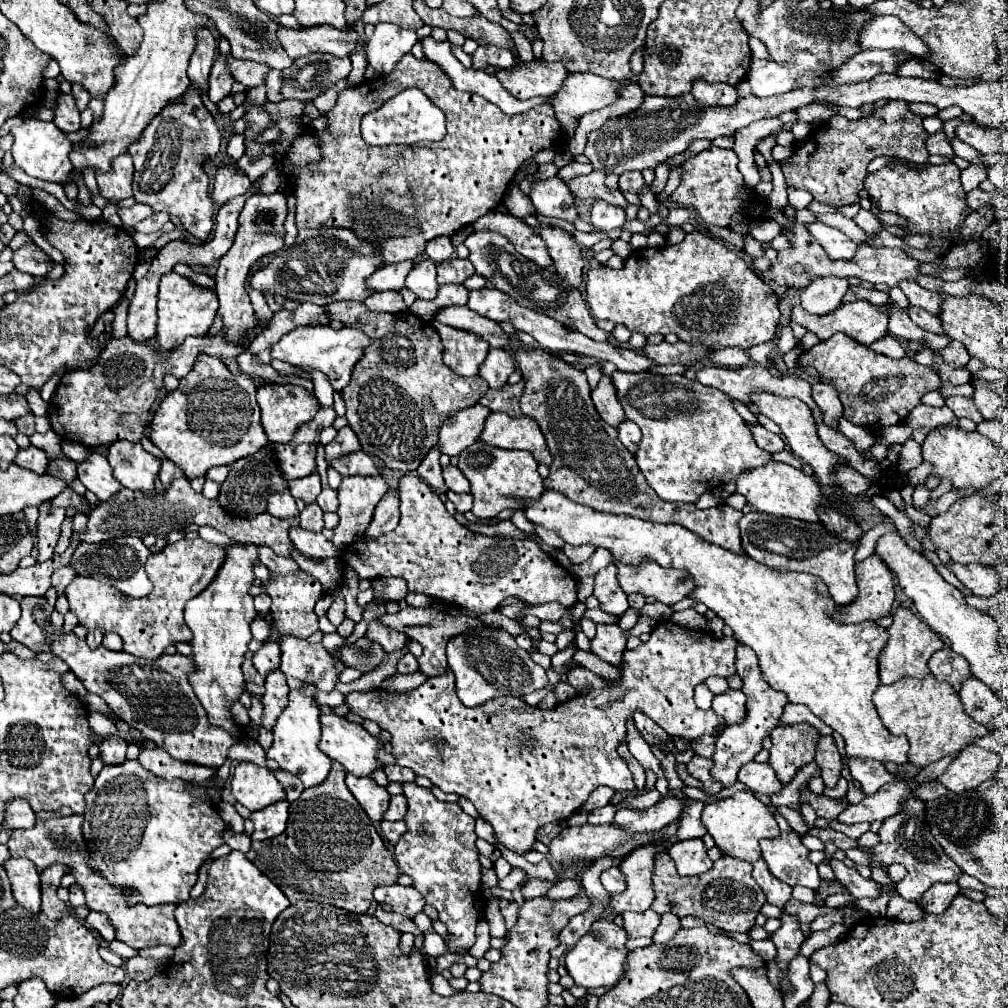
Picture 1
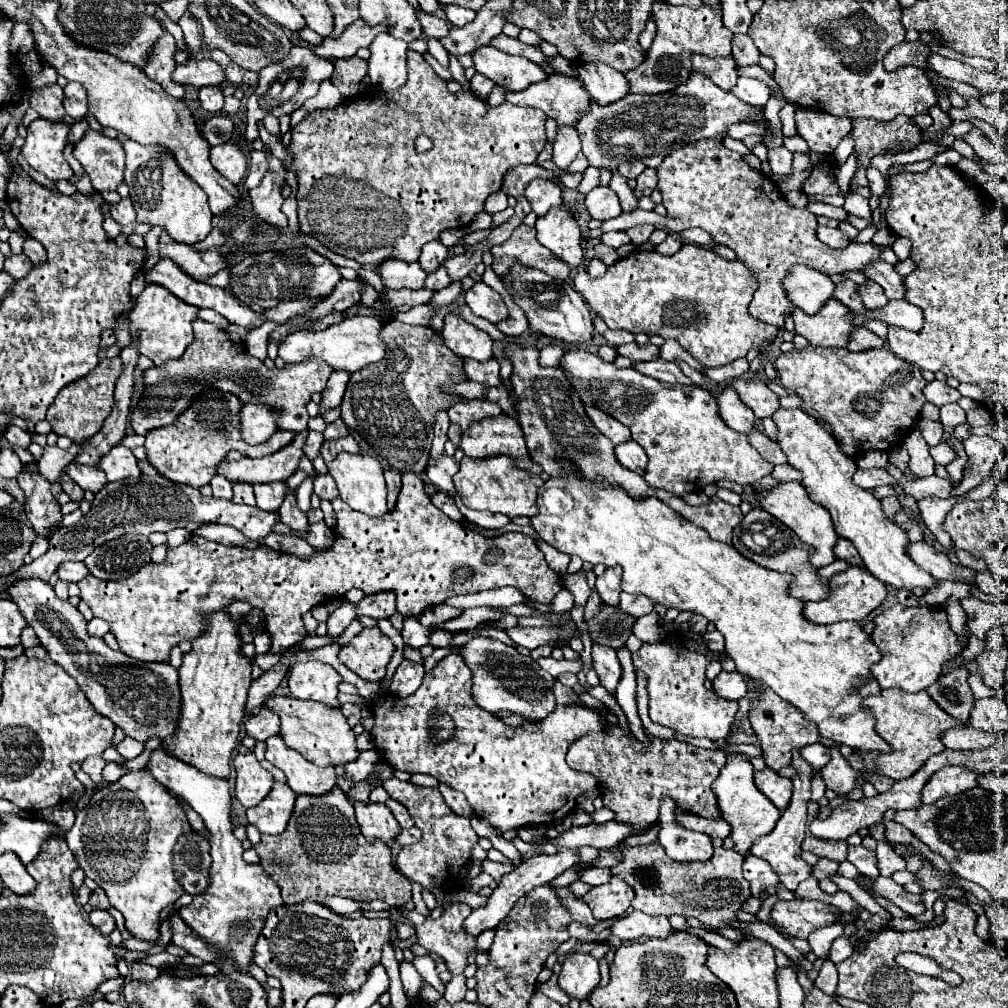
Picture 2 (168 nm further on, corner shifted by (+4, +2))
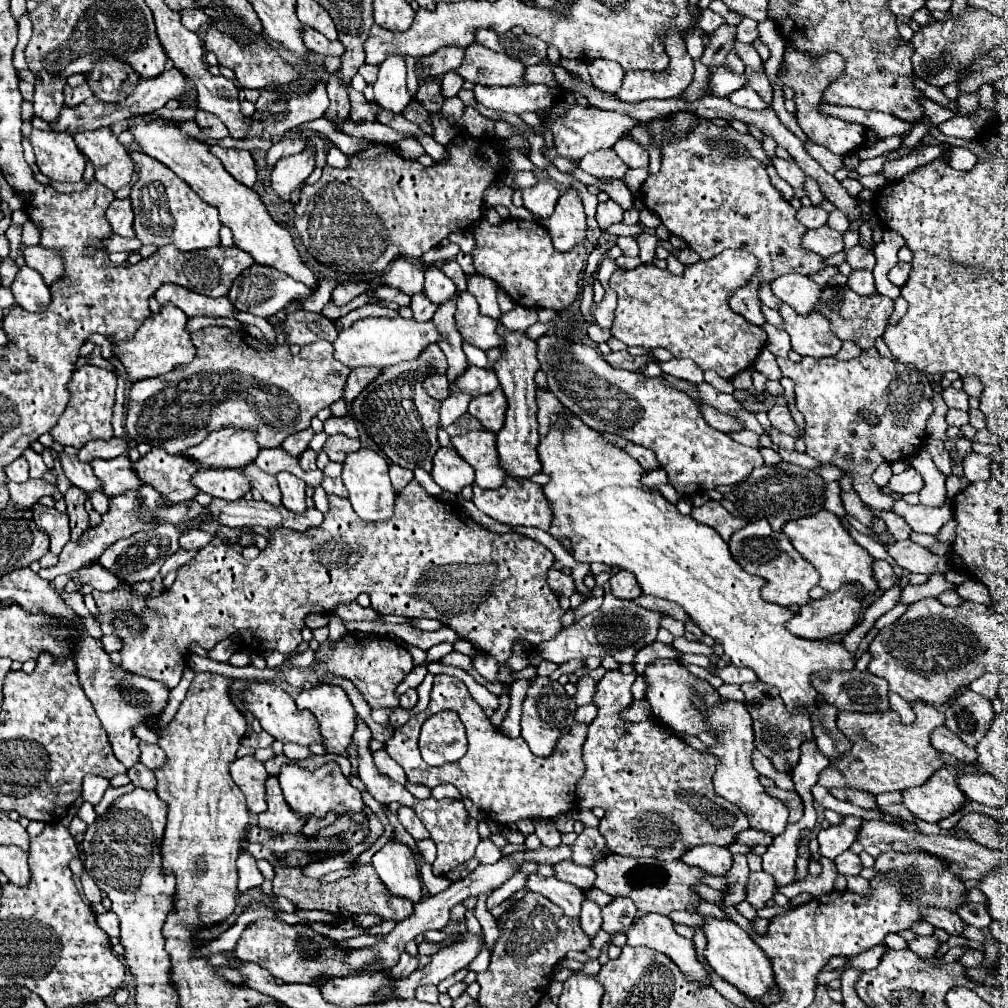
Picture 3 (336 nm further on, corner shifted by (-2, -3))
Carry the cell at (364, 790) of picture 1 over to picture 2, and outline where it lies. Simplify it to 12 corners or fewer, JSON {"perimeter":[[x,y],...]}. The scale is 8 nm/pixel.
{"perimeter":[[353,802],[369,838],[391,846],[401,826],[385,804]]}

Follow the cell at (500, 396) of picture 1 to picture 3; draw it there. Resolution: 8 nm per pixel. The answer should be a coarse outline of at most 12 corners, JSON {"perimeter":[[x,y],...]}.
{"perimeter":[[432,374],[423,387],[431,397],[447,398],[446,376]]}

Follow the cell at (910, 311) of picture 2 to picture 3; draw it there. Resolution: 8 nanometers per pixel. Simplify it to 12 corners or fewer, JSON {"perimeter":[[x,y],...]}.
{"perimeter":[[825,285],[815,311],[841,341],[871,349],[893,301]]}

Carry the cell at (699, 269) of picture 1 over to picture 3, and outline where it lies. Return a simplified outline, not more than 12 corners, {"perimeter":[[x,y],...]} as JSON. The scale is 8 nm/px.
{"perimeter":[[759,261],[617,269],[611,335],[731,381],[767,343],[727,307]]}

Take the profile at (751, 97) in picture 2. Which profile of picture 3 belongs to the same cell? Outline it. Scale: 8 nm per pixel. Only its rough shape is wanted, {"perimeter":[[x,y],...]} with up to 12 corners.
{"perimeter":[[743,87],[729,97],[745,109],[765,109],[767,105],[751,89]]}

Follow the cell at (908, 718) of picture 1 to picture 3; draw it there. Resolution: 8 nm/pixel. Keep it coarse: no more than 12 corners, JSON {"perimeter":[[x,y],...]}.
{"perimeter":[[913,703],[839,711],[853,743],[819,773],[827,789],[873,795],[921,787],[945,765],[929,743],[945,715]]}

